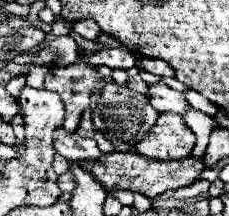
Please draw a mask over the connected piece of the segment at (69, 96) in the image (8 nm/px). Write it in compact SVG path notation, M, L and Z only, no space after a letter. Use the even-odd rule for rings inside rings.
M79 57L75 63L71 65L65 65L65 67L51 67L51 71L47 73L45 77L45 89L51 89L51 91L57 91L61 97L63 97L63 103L65 103L65 123L63 123L63 129L67 131L75 131L79 127L79 121L81 121L81 115L83 111L91 105L91 97L101 89L101 73L95 65L89 65L83 61L83 57Z

